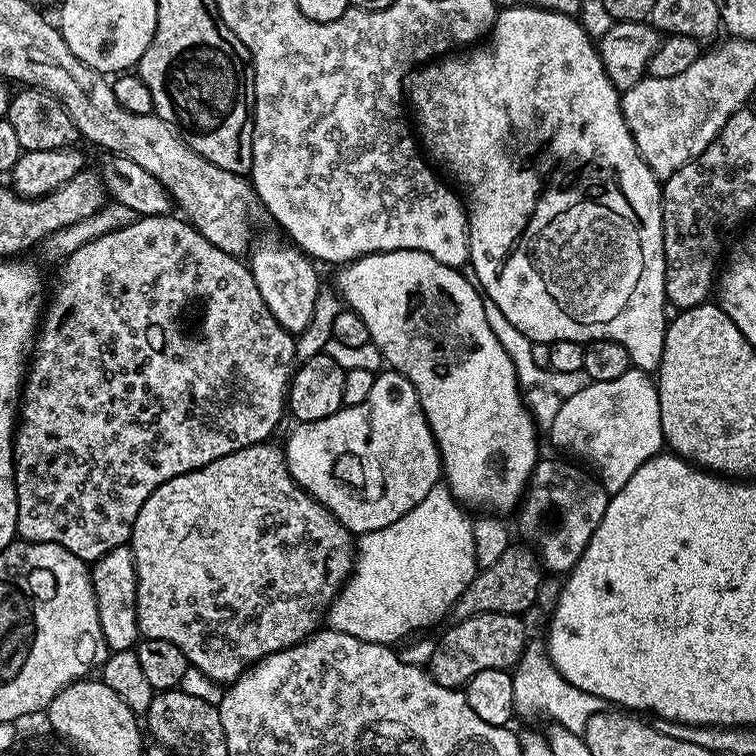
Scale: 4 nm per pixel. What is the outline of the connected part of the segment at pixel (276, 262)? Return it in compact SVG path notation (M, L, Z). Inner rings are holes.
M266 242L256 250L253 249L250 259L252 277L267 309L273 314L280 326L292 335L297 336L305 330L312 320L317 294L322 280L314 268L315 263L298 248L276 242Z

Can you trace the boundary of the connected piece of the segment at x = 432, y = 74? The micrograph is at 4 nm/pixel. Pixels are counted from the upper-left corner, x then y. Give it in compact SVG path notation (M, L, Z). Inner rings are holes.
M545 8L503 9L483 42L413 68L406 81L406 100L410 105L410 116L423 151L430 157L433 165L441 164L464 187L463 195L466 197L468 213L468 258L470 268L476 271L475 283L482 289L487 303L498 306L498 310L506 314L506 322L510 322L510 326L518 326L518 330L522 330L522 334L526 334L533 345L547 346L559 340L622 342L633 365L641 372L652 374L660 367L666 327L662 184L636 149L636 143L620 109L620 98L621 93L604 72L593 37L586 34L579 19L548 12Z

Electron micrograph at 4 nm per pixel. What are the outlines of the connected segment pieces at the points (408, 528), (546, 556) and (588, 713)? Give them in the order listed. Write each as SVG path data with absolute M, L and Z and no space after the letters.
M437 482L430 494L426 494L414 510L402 514L398 522L382 526L382 530L363 533L354 548L352 574L336 595L336 601L328 608L327 627L333 632L350 634L362 642L392 646L395 640L438 623L443 616L447 617L462 590L470 586L478 571L473 517L467 514L460 501L453 498L447 483Z
M541 459L537 463L518 508L520 532L529 540L525 541L538 553L547 571L549 568L561 574L571 572L582 558L610 499L610 493L595 475L587 476L579 463L564 460Z
M543 647L525 648L524 656L518 665L518 674L513 675L512 681L516 712L519 715L532 716L535 712L541 712L542 715L549 716L548 720L553 725L560 725L575 733L583 733L586 722L602 708L602 702L596 696L578 690L573 684L566 682L566 678L552 664L551 658Z

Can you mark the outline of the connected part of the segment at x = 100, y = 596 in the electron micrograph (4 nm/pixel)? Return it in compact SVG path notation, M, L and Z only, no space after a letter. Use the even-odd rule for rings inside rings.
M128 544L110 550L104 556L98 557L91 565L92 589L98 606L98 626L102 626L102 638L112 652L130 651L135 649L142 640L138 626L138 574L134 566L134 554Z

